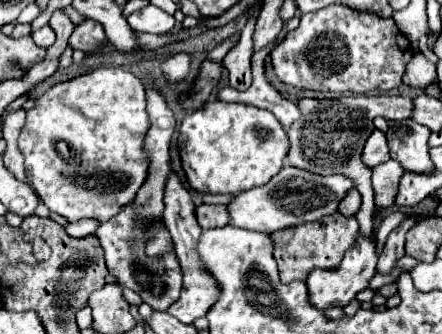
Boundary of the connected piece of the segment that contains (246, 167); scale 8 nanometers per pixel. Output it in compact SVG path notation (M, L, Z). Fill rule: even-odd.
M206 102L182 120L180 160L188 184L198 192L238 194L266 184L280 172L288 154L288 136L274 114L248 104Z

